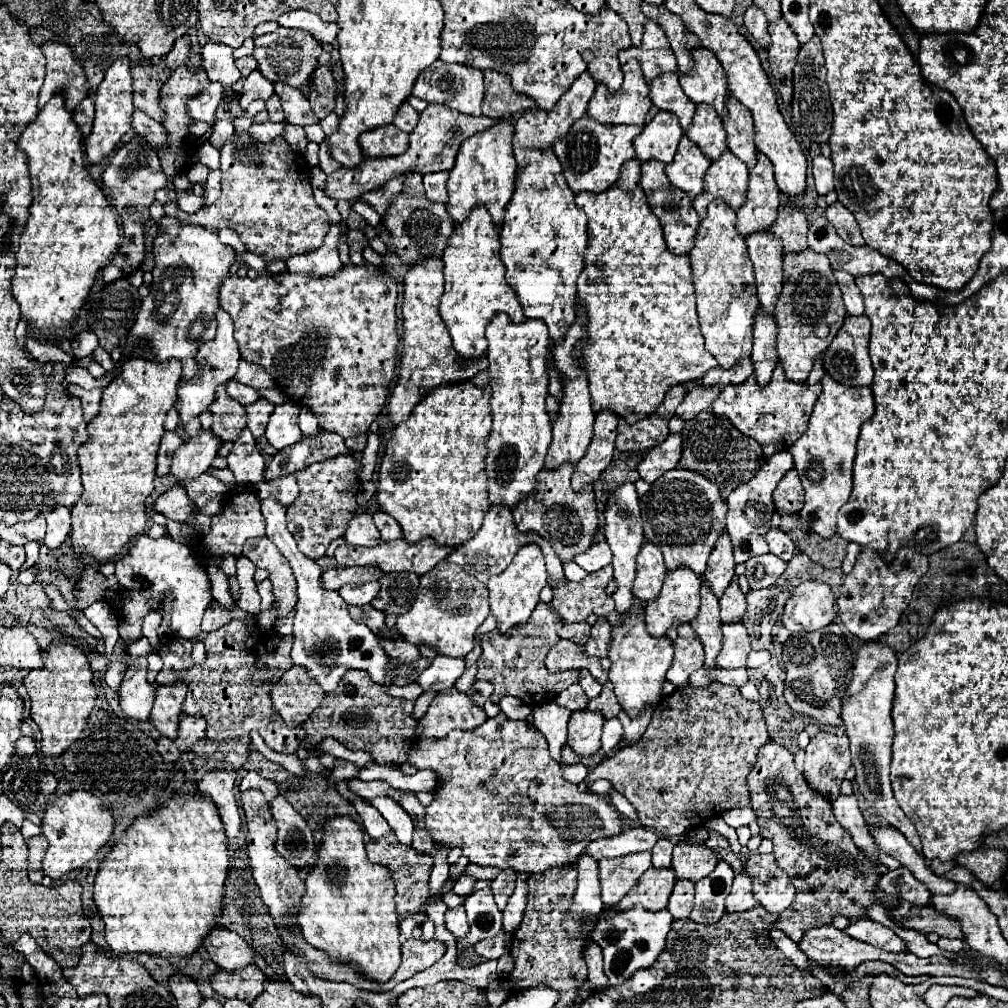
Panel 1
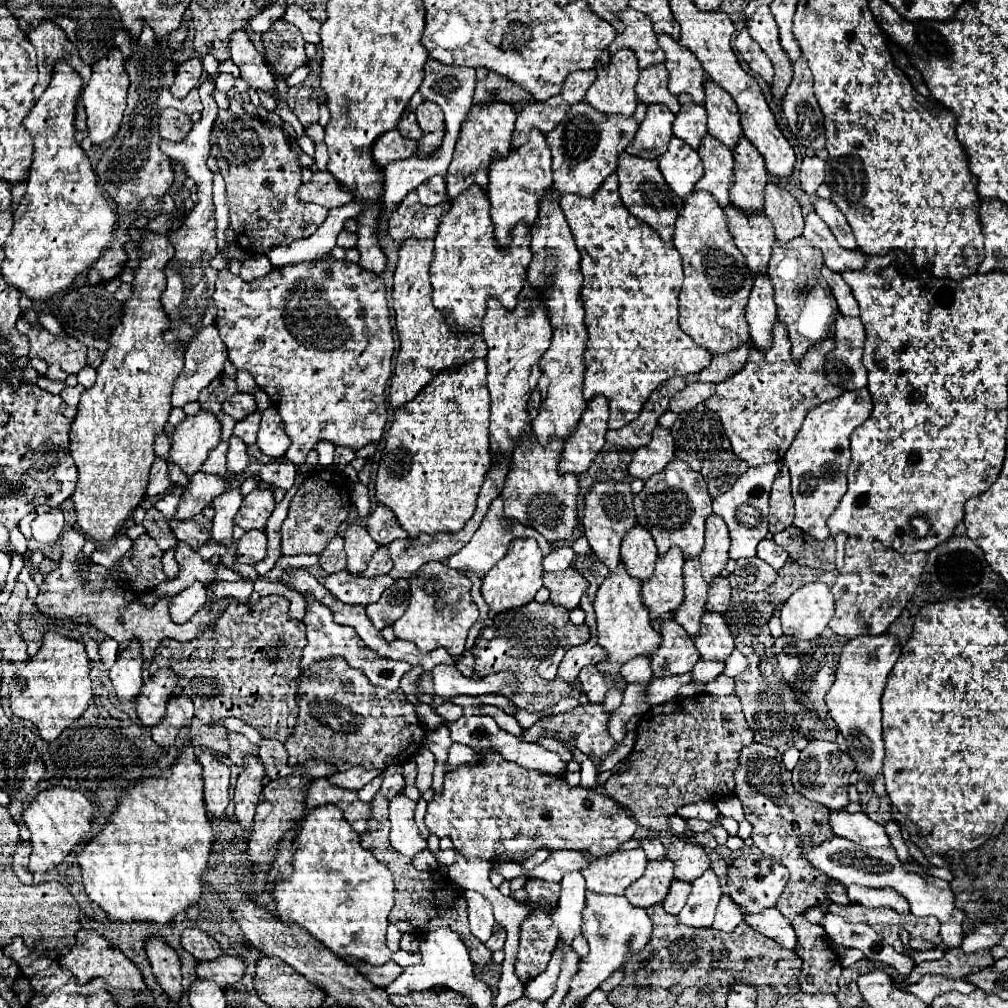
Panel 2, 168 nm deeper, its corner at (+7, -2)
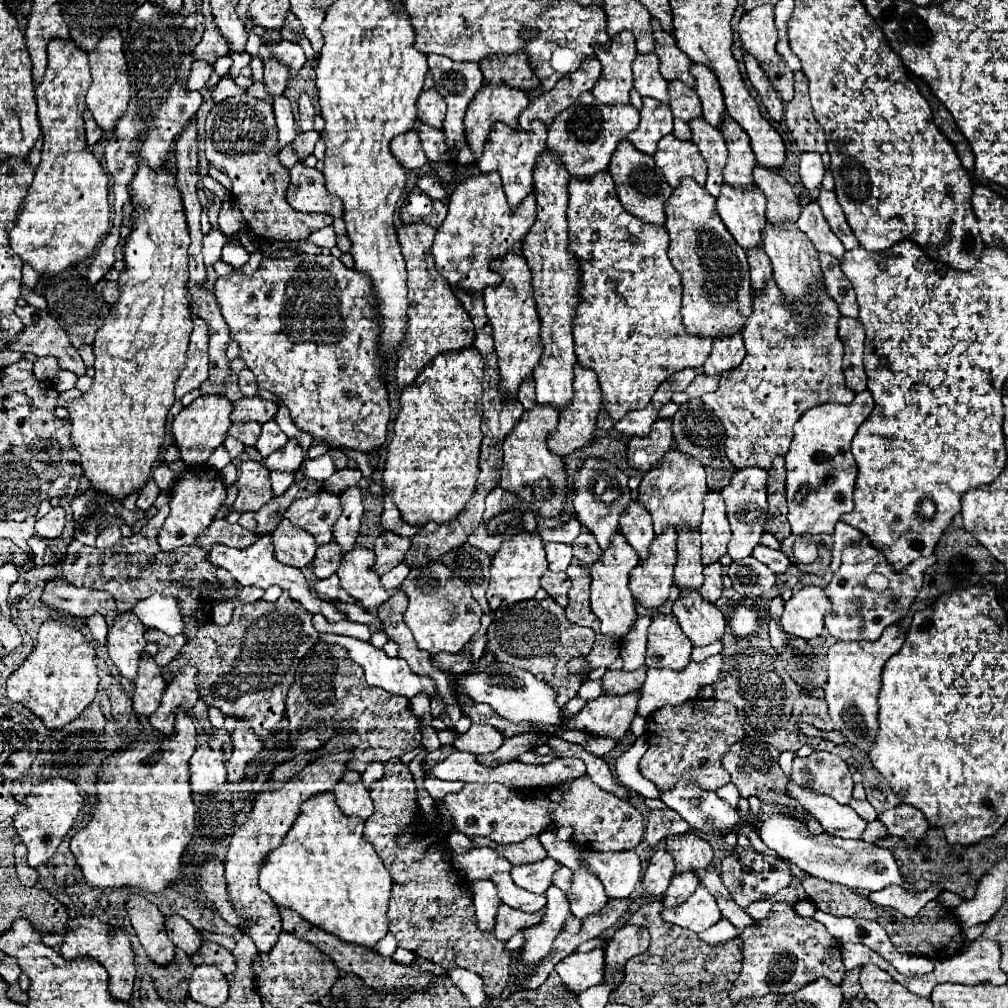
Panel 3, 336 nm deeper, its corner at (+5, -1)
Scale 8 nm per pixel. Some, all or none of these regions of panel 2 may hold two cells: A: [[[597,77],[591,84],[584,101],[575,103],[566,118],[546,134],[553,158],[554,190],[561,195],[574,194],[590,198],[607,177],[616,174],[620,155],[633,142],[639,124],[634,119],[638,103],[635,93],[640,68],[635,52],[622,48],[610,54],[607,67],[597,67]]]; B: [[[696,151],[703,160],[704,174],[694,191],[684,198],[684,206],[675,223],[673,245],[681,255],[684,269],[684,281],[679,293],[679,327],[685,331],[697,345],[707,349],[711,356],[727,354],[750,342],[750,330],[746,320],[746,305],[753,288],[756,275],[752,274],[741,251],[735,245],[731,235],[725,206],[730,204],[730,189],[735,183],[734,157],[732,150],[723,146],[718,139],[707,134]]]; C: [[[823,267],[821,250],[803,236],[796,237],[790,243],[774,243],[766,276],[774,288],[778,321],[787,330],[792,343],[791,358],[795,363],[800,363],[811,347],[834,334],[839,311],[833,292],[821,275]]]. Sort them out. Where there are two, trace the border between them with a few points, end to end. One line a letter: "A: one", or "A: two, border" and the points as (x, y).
A: two, border (584, 101), (600, 113), (608, 116), (633, 117)
B: two, border (694, 191), (707, 191), (720, 206), (724, 207)
C: one

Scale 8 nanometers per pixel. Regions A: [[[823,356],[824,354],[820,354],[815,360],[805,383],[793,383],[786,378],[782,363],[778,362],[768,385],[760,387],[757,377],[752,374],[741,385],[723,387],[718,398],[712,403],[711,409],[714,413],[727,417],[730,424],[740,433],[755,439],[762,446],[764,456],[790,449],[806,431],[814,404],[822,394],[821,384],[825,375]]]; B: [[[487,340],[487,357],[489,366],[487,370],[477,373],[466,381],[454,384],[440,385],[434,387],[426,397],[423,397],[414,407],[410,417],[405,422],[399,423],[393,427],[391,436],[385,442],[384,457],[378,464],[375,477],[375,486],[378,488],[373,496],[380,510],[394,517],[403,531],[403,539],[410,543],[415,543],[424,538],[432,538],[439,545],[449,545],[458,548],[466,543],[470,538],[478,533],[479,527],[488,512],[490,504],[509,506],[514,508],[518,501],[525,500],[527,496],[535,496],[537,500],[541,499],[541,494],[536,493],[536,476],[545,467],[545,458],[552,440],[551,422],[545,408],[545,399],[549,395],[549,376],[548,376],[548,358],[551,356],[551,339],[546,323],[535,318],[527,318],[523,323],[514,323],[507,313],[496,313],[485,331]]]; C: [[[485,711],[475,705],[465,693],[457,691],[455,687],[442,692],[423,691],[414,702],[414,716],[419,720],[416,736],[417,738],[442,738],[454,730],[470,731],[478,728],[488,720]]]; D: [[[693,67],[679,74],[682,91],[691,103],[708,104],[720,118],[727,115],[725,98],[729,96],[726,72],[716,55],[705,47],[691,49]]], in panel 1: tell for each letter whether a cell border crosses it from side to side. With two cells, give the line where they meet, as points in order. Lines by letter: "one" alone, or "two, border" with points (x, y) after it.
A: one
B: two, border (487, 370), (492, 422), (486, 437), (484, 467), (486, 495), (491, 503)
C: two, border (437, 693), (429, 702), (429, 707), (425, 713), (418, 719)
D: one

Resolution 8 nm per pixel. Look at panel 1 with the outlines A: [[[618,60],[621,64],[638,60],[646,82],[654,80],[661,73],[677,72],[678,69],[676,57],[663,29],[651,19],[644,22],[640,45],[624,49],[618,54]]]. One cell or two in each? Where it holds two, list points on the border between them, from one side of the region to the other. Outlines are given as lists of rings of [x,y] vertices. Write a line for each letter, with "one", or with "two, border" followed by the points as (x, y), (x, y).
A: one

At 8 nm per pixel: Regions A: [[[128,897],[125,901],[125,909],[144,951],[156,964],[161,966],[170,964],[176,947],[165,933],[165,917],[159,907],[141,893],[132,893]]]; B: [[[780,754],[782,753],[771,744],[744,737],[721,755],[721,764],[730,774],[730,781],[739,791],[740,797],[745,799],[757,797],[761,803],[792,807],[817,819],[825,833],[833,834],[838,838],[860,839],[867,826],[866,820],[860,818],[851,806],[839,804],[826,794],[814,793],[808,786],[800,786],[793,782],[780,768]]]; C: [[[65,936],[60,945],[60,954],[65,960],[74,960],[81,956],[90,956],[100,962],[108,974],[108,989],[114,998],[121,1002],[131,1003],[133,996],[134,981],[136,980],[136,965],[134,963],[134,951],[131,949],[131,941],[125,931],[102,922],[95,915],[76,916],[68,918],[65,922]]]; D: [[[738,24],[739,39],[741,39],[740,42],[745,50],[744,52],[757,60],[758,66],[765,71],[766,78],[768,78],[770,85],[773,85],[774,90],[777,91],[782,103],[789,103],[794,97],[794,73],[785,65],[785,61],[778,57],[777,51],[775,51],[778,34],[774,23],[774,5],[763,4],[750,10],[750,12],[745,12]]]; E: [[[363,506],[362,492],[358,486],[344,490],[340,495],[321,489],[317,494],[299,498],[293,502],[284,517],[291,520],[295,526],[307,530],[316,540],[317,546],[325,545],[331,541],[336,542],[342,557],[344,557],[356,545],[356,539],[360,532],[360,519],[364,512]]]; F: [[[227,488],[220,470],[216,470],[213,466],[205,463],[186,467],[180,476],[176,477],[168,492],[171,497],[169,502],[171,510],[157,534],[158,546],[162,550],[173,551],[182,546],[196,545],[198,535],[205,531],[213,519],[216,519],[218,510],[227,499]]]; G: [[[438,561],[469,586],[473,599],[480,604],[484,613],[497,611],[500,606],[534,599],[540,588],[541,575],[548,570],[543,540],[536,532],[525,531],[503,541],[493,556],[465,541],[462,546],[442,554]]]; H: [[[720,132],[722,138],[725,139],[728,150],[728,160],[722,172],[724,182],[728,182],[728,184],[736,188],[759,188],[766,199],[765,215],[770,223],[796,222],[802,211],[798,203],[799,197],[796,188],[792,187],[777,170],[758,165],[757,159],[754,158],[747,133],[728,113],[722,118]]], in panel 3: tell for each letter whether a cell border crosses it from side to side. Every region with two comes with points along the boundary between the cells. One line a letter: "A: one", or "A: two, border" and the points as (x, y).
A: one
B: two, border (789, 778), (784, 784), (784, 793), (791, 797), (803, 810)
C: one
D: one
E: two, border (340, 495), (341, 511), (337, 520), (332, 525), (333, 540)
F: one
G: two, border (492, 556), (489, 565), (489, 583), (485, 591), (485, 597), (490, 609)
H: two, border (757, 165), (752, 168), (752, 182), (756, 186)

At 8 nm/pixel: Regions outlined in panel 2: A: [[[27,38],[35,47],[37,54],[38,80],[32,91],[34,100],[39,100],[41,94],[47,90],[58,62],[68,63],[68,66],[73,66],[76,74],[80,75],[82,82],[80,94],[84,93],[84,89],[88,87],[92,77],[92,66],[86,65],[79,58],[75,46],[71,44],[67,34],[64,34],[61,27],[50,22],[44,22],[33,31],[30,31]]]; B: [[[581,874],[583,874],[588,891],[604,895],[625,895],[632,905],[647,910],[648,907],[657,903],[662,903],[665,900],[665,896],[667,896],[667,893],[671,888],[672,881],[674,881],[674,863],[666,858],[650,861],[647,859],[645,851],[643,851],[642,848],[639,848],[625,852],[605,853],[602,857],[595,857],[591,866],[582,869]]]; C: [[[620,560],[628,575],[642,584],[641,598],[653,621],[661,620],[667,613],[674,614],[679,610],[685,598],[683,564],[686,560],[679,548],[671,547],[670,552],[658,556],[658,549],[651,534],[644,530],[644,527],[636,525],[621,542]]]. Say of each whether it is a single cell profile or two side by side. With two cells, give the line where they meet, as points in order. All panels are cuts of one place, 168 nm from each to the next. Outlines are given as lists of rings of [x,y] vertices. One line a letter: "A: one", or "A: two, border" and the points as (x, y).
A: one
B: two, border (648, 860), (642, 874), (626, 888), (625, 894)
C: two, border (657, 555), (650, 578), (641, 583)

